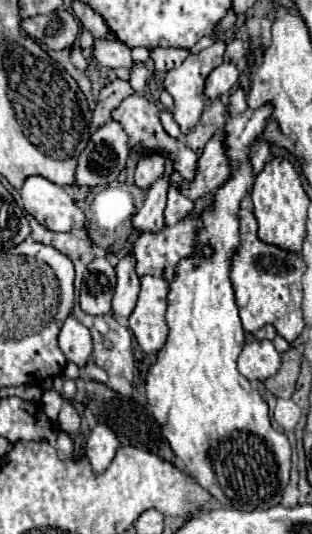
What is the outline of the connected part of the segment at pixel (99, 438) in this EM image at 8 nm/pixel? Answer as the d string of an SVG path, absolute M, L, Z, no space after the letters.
M99 423L99 425L93 427L93 431L89 435L89 441L85 445L85 449L87 449L85 455L89 457L91 467L97 473L101 473L113 461L117 447L119 447L119 439L113 433L113 429L109 425L105 425L105 423Z

